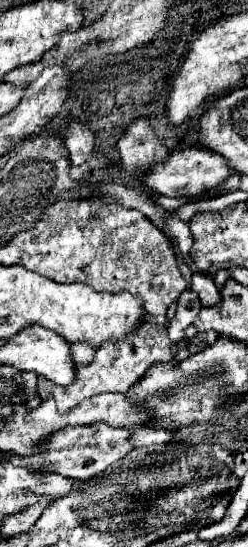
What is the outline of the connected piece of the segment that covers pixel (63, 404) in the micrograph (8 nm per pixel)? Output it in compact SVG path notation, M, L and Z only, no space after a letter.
M146 321L134 333L130 333L122 339L116 339L116 341L106 341L100 347L96 347L96 355L94 355L92 363L76 363L74 379L72 379L74 383L62 387L62 385L50 383L46 377L38 377L38 391L40 391L42 400L54 397L58 411L67 413L70 407L78 405L84 397L92 397L92 395L100 395L100 393L126 393L128 387L132 383L136 383L150 365L172 361L180 349L188 347L188 343L190 343L190 339L172 341L168 337L166 325Z

